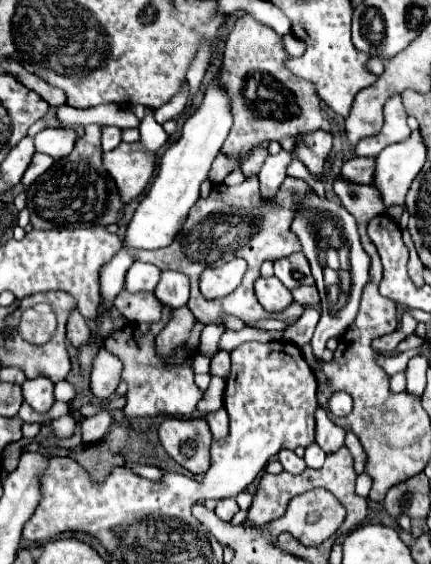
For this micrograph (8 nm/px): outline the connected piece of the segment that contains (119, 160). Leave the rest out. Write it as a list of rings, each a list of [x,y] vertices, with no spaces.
[[[120,143],[116,149],[104,153],[106,171],[112,173],[124,203],[138,197],[156,167],[156,153],[144,149],[140,143]]]

